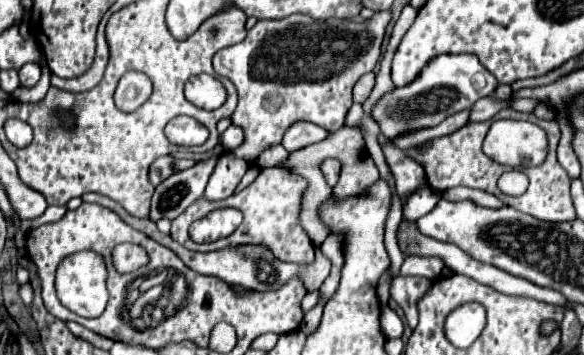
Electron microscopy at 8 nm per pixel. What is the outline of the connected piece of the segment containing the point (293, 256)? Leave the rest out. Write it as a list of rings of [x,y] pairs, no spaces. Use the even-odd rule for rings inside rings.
[[[263,168],[261,174],[255,178],[253,184],[249,184],[245,190],[241,190],[239,194],[229,196],[227,200],[219,200],[219,202],[207,202],[205,198],[199,198],[197,202],[193,202],[187,212],[185,212],[185,228],[183,234],[171,234],[179,244],[183,244],[185,248],[191,250],[201,250],[201,252],[211,252],[211,250],[221,250],[227,246],[245,246],[245,244],[253,244],[253,246],[264,245],[273,252],[275,258],[283,262],[311,262],[313,258],[313,242],[309,240],[309,234],[303,230],[301,222],[299,222],[299,212],[301,212],[301,200],[303,194],[307,190],[307,180],[303,180],[301,176],[283,170],[283,168]],[[219,208],[237,208],[243,212],[243,222],[241,226],[229,235],[227,238],[221,238],[217,242],[207,242],[207,244],[195,244],[189,234],[187,228],[207,216],[213,210]]]

